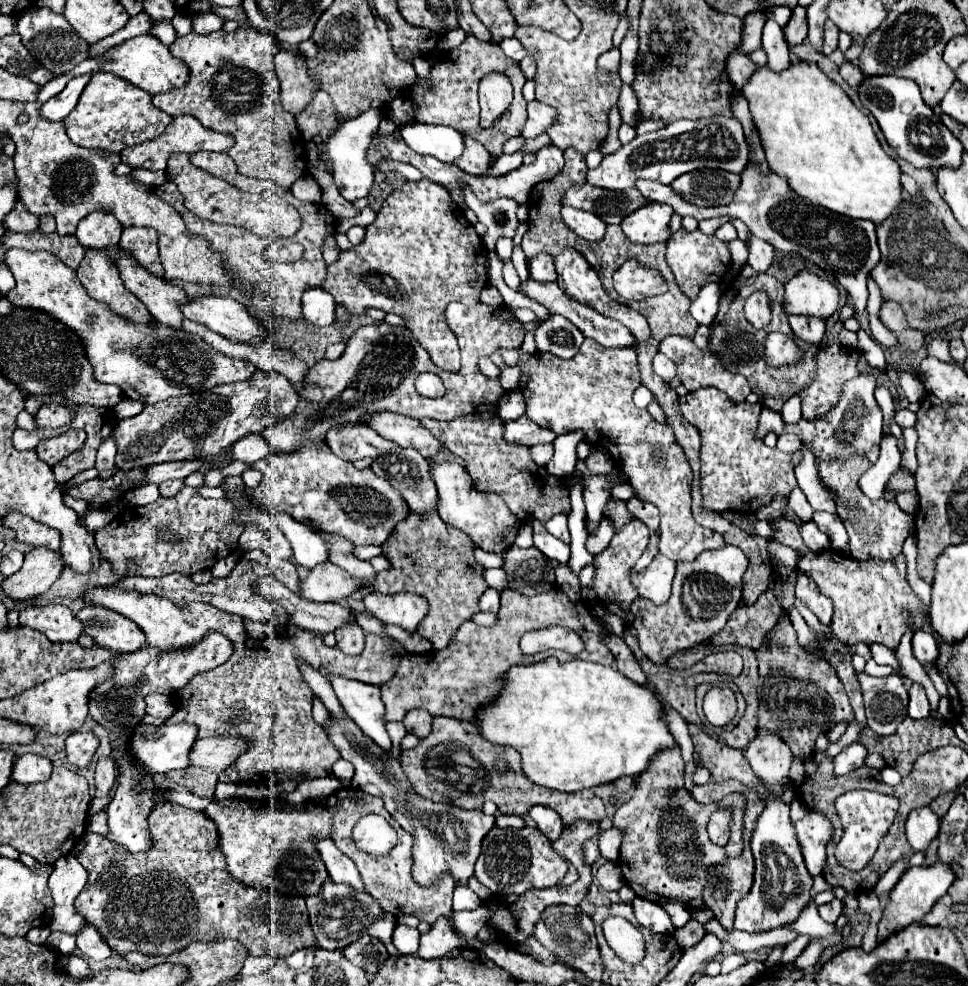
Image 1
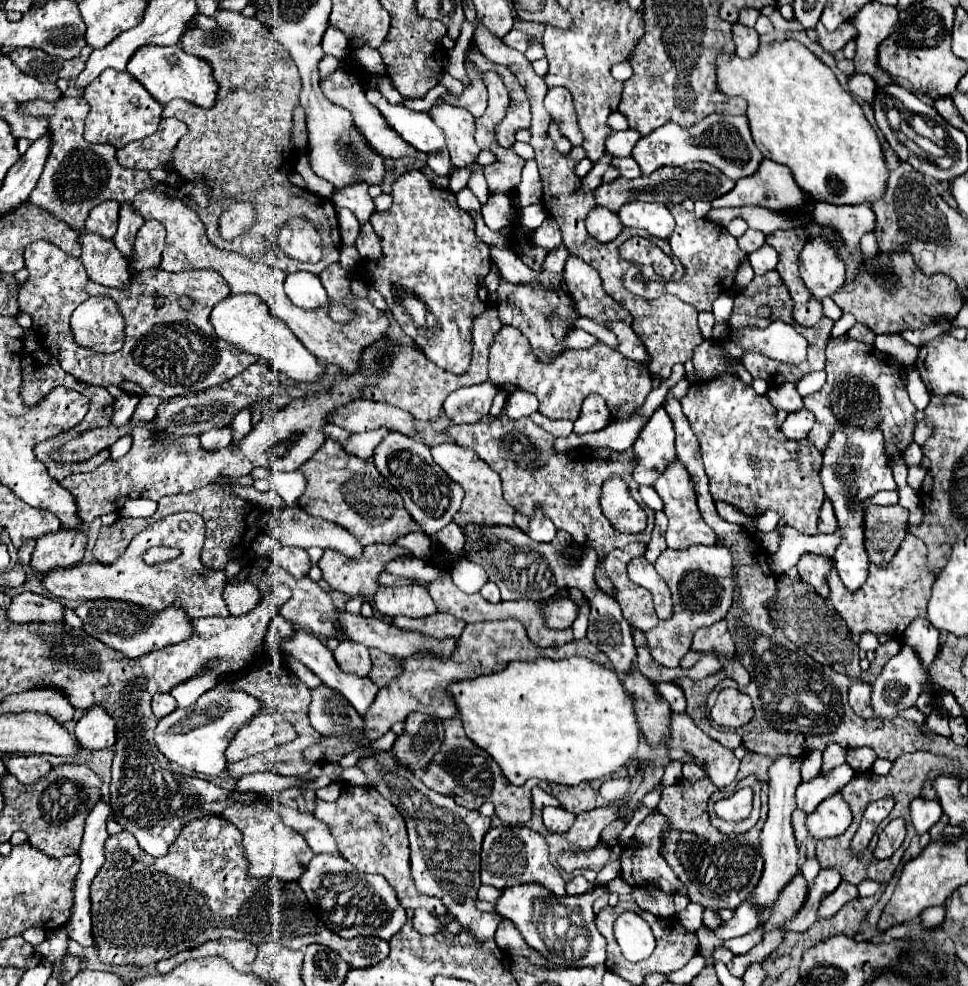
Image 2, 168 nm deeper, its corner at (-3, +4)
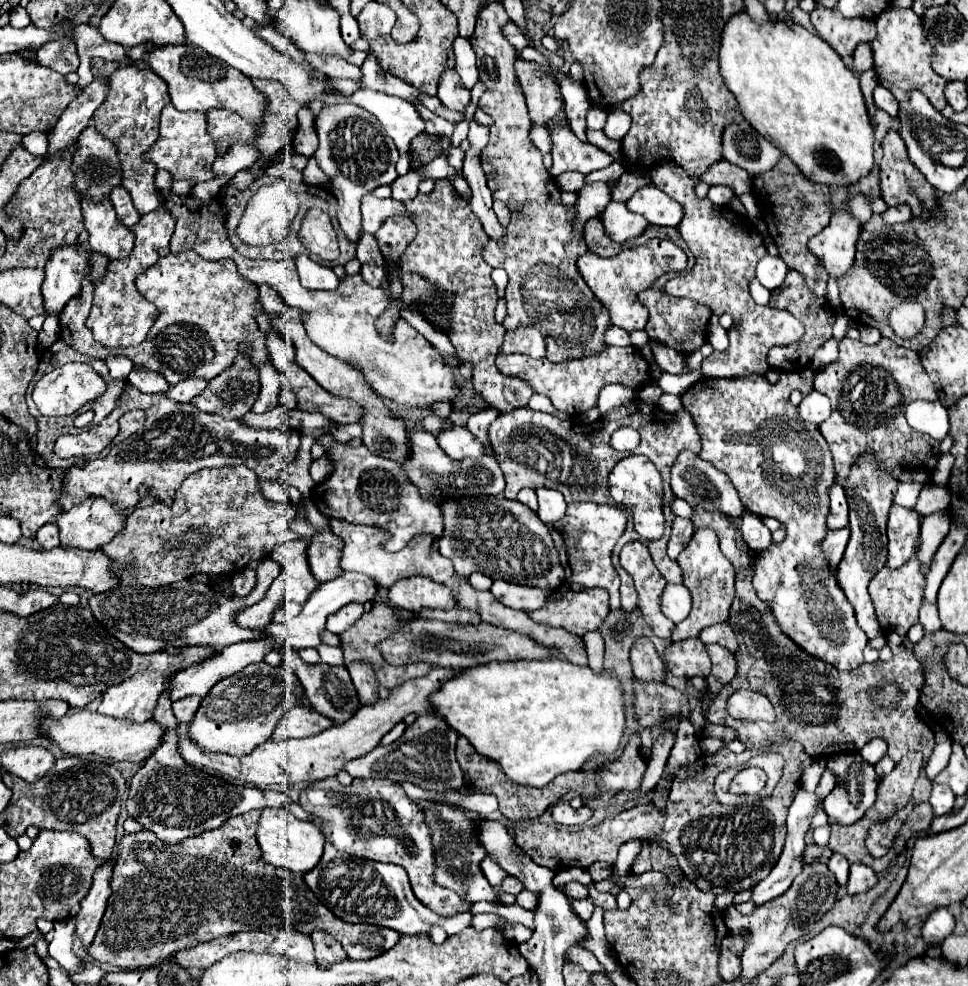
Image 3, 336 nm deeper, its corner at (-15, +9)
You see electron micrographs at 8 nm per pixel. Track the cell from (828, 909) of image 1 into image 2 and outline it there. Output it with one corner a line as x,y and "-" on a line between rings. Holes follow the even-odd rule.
840,882
840,886
822,902
820,910
817,912
817,919
830,919
846,902
858,898
858,888
854,884
848,884
848,882

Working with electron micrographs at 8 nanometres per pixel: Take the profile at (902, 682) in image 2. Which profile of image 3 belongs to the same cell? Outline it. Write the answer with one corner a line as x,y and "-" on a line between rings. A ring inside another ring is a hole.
922,603
922,607
920,607
920,625
924,627
924,635
930,635
930,633
942,629
942,623
940,623
936,605

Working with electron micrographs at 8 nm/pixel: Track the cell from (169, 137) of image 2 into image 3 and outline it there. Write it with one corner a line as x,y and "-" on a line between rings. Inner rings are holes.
166,105
160,117
160,135
156,143
144,153
144,159
154,163
158,169
166,169
174,179
212,179
212,163
216,159
214,143
206,133
206,117
196,111
178,111
174,105

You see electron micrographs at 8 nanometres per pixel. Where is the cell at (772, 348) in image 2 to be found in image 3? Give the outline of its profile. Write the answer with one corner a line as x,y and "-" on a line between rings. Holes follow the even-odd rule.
668,161
668,163
660,163
656,165
652,171
652,183
656,183
658,189
662,189
666,195
670,195
672,199
676,199
682,209
684,209
684,219
682,223
678,225
678,231
682,235
682,239
688,243
694,259
696,259
696,265
690,273
686,275
678,275
672,279
672,295
678,295
678,297
690,297
702,305
708,305
712,309
714,315
724,315
724,313
730,313
734,317
734,325
728,329
728,337
730,337
730,345
726,351
712,351
712,355
708,359
702,361
702,373
704,377
740,377
740,375
750,375
750,373
756,373
756,375
764,375
768,371
768,363
766,363
766,355
772,347
780,345
780,347
788,347
796,341
802,339
804,335
804,325
790,313
790,311
782,311
782,309
772,309
772,307
760,307
754,303
754,299
750,297
748,293
748,281
754,279
754,273
756,273
756,265
758,261
766,255
766,247
764,247
764,241
762,237
758,235
756,227
744,217
744,215
738,215
736,211
732,211
728,205
714,205
712,201
708,199
698,199
694,195
694,179
690,179
684,169
680,165
676,165
674,161

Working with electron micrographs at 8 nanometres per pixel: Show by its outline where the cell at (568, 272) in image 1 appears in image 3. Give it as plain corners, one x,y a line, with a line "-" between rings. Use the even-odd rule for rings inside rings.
648,239
644,245
624,249
616,257
604,259
594,253
584,253
578,259
578,269
586,281
586,285
592,289
592,293
598,297
598,301
608,309
610,323
616,327
622,327
624,331
636,331
644,329
648,321
648,309
640,303
636,303
636,293
644,287
650,287
660,275
670,271
684,271
688,265
686,253
676,247
670,239

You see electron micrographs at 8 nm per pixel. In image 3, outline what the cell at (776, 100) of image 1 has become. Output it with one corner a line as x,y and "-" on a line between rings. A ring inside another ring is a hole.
744,11
734,15
722,31
720,73
726,87
736,95
744,119
764,139
770,139
780,147
780,151
784,151
784,155
788,155
810,181
828,187
850,187
872,171
876,137
858,77
818,35
786,21
756,25

